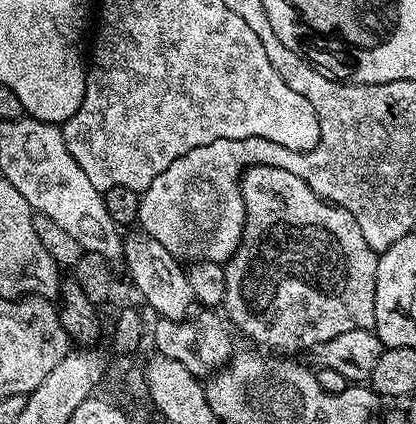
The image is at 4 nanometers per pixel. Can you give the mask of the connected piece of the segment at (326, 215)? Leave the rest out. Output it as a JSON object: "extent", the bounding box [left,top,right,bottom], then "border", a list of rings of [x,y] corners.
{"extent":[223,166,379,354],"border":[[[275,166],[246,167],[240,183],[246,204],[245,229],[241,245],[223,268],[223,312],[228,323],[247,339],[267,347],[264,349],[278,348],[281,354],[301,352],[304,348],[316,350],[331,342],[331,338],[347,334],[347,330],[375,329],[375,274],[379,253],[367,246],[367,238],[352,214],[317,196],[303,178]]]}

